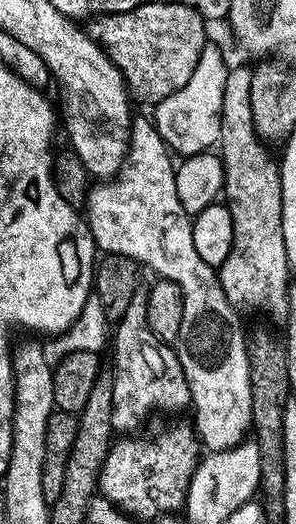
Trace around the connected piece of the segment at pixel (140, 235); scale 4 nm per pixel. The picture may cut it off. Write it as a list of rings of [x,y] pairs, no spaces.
[[[135,117],[130,128],[130,153],[126,165],[117,180],[106,180],[90,190],[84,205],[84,217],[90,227],[99,251],[106,254],[128,256],[139,267],[155,270],[158,278],[174,282],[182,293],[184,316],[180,320],[180,336],[176,343],[176,366],[190,389],[190,406],[194,410],[193,429],[207,451],[227,450],[238,446],[251,433],[252,427],[252,380],[250,379],[250,357],[246,351],[247,331],[242,331],[239,311],[228,300],[218,279],[218,271],[204,264],[192,244],[191,215],[184,212],[180,196],[176,196],[176,169],[172,151],[149,117]]]

